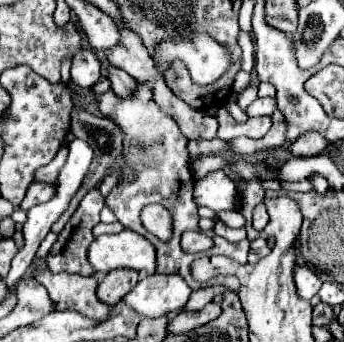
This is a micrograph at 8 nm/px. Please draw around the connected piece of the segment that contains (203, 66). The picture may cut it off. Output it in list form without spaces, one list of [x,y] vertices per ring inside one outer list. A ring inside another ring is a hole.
[[[209,35],[169,39],[167,43],[159,43],[159,51],[155,51],[153,57],[159,61],[159,71],[163,71],[163,67],[169,67],[169,63],[173,63],[175,59],[185,61],[191,77],[195,77],[195,83],[199,85],[217,81],[231,65],[229,49],[219,45]]]

